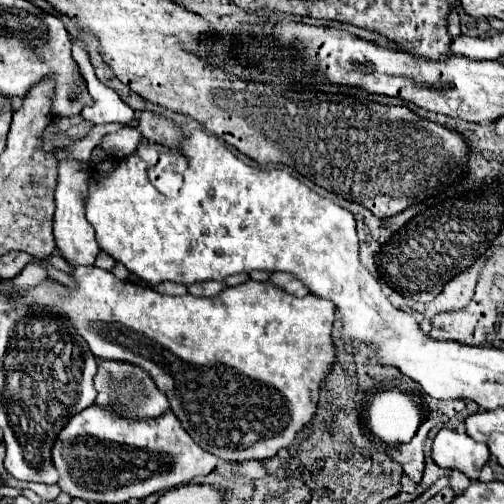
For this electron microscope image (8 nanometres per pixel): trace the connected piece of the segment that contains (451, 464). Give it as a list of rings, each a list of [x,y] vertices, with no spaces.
[[[442,428],[434,438],[432,458],[442,468],[456,468],[470,480],[478,480],[480,468],[490,458],[490,450],[486,444],[472,440],[468,434]]]

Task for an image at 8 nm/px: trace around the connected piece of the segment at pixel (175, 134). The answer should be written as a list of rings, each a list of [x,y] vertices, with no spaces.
[[[140,112],[136,130],[142,134],[144,140],[168,144],[168,146],[172,146],[172,142],[176,144],[182,136],[182,130],[172,120],[158,116],[154,112]]]

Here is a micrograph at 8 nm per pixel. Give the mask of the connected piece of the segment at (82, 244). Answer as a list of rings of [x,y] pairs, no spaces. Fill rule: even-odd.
[[[74,160],[58,162],[58,186],[56,186],[56,214],[54,214],[54,240],[62,258],[70,266],[94,264],[100,248],[94,238],[92,224],[84,216],[84,192],[88,184],[88,164],[80,164]]]

